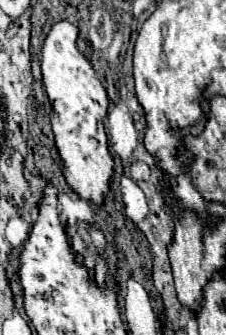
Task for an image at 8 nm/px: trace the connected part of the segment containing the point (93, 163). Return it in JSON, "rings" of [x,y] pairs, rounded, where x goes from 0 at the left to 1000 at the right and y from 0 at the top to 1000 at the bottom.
{"rings":[[[261,63],[235,75],[217,93],[199,128],[190,128],[190,158],[181,158],[181,206],[190,206],[190,254],[226,301],[226,385],[243,403],[243,433],[279,487],[279,528],[296,552],[314,558],[323,576],[341,576],[358,594],[403,600],[420,618],[447,618],[465,606],[465,588],[482,576],[482,546],[500,528],[500,469],[473,439],[473,397],[465,397],[465,343],[473,343],[473,313],[482,290],[438,242],[420,206],[403,188],[350,158],[341,146],[341,81],[314,75],[305,63]]]}

